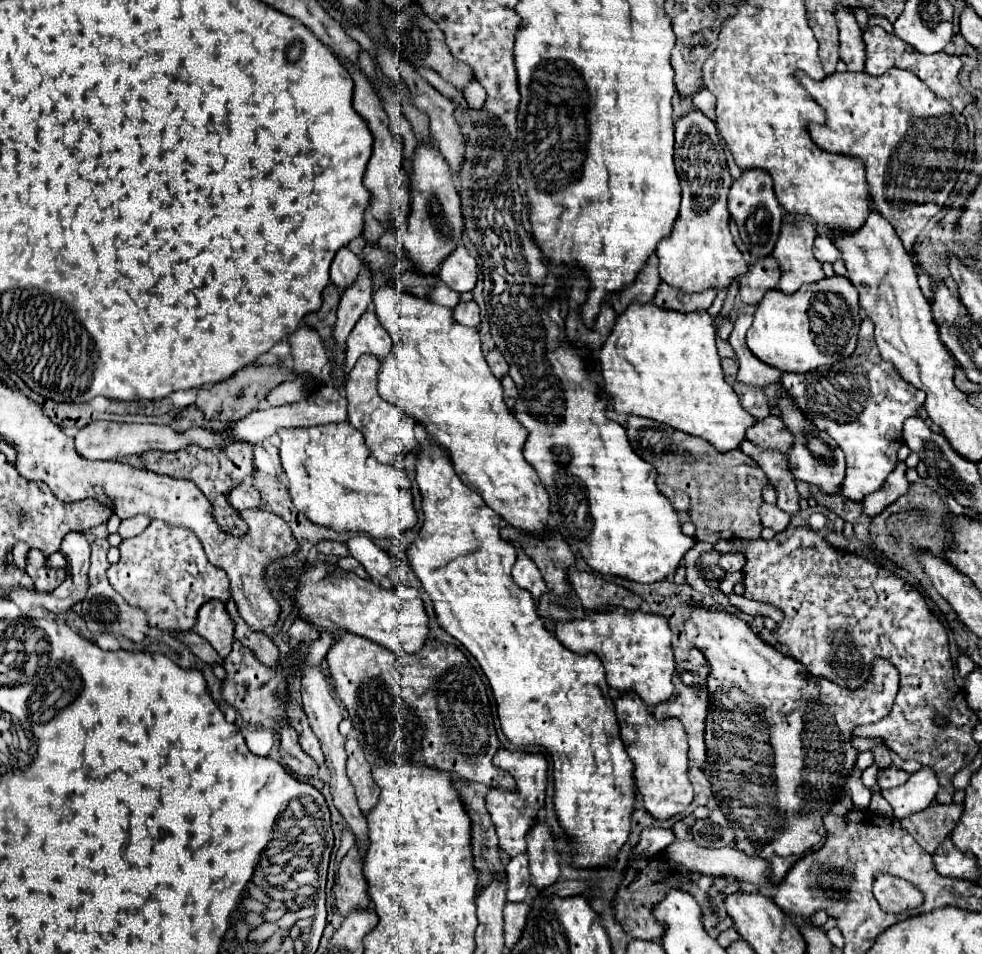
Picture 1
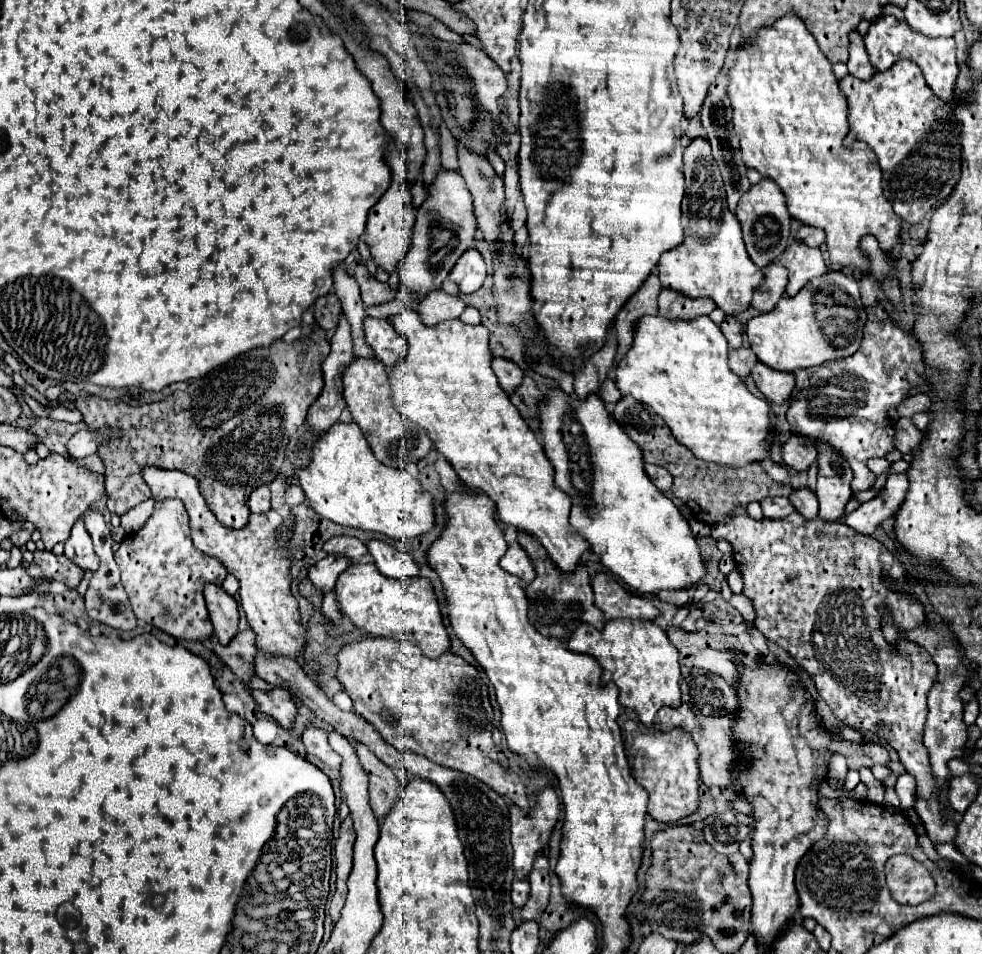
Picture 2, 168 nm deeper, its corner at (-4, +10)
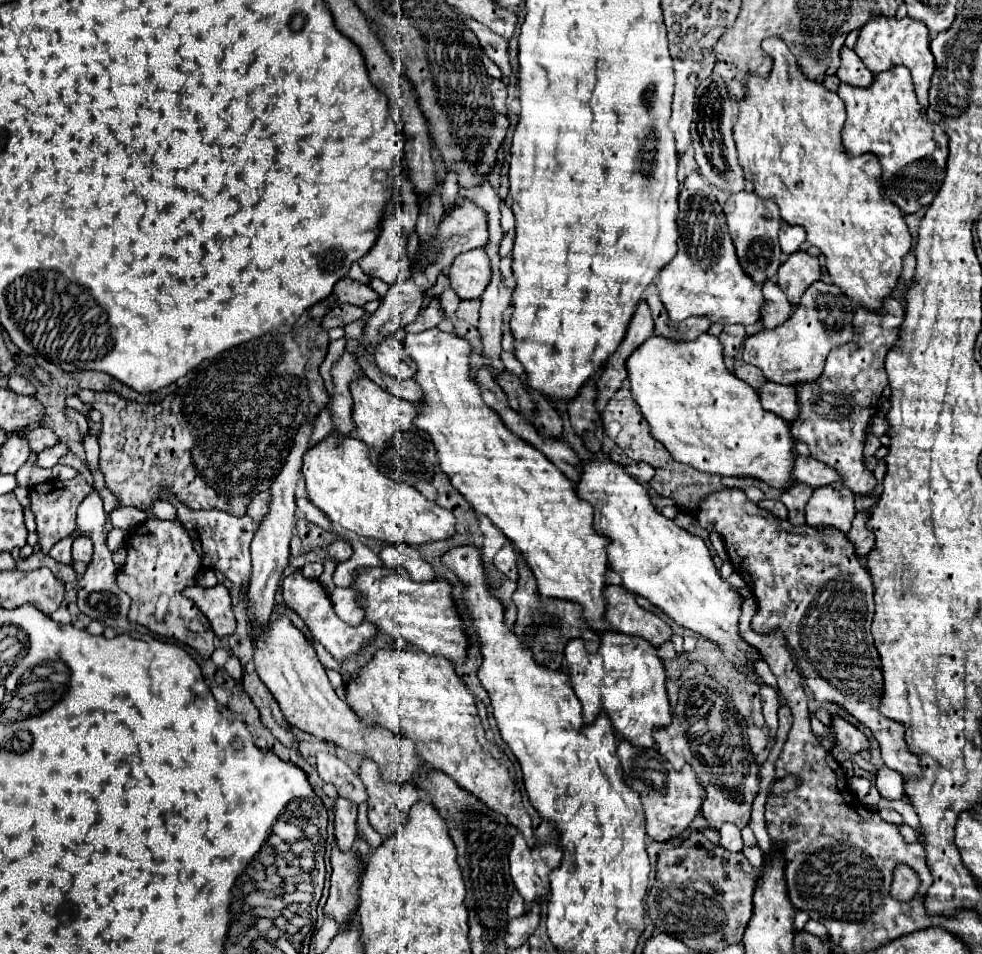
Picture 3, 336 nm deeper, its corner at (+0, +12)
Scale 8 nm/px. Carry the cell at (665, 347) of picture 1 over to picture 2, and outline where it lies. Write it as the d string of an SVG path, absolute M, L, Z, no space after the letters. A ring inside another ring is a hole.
M647 315L635 323L633 343L623 359L617 361L615 383L621 395L631 395L637 401L655 409L657 415L669 425L671 433L679 443L689 447L695 457L717 463L743 467L751 461L765 459L763 441L771 431L769 405L755 397L747 385L727 365L727 339L719 325L709 317L695 317L695 321L669 321L667 317Z

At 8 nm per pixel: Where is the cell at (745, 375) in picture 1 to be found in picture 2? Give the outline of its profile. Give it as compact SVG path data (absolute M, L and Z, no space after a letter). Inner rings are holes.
M757 361L755 369L751 369L751 377L759 391L773 403L783 403L789 399L795 387L793 373L775 373L775 369L767 369L767 365L761 365L761 361Z

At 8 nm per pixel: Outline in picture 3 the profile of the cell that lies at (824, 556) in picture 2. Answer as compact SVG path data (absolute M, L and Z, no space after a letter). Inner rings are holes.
M723 489L723 491L717 491L717 493L713 493L713 495L707 495L703 501L699 501L699 507L697 507L697 521L699 521L699 525L701 525L703 529L707 529L707 531L717 531L717 533L723 535L725 547L727 547L727 553L729 553L729 561L731 561L733 569L745 579L747 587L753 591L753 595L755 595L755 599L757 599L757 605L759 605L759 611L757 611L757 615L755 615L753 623L751 623L753 629L755 629L755 631L761 631L761 633L767 633L767 631L771 631L771 629L783 629L785 635L787 635L787 645L789 645L789 649L791 649L791 653L793 653L793 657L795 657L795 661L797 661L797 665L799 665L799 669L801 669L801 673L803 673L803 677L805 677L809 689L813 691L815 699L817 699L819 703L835 703L835 705L847 709L859 723L863 723L865 727L869 727L871 733L873 733L873 737L879 741L881 755L883 755L883 761L885 761L887 767L899 771L903 777L907 777L907 775L911 775L911 773L917 773L917 771L919 771L919 759L917 759L913 753L909 753L907 747L905 747L905 741L903 741L903 731L905 731L905 729L903 729L899 723L893 723L891 719L887 719L887 717L883 717L883 715L879 713L879 699L881 699L881 691L883 691L883 677L881 677L879 653L877 653L875 643L873 643L873 637L871 637L873 583L871 583L871 577L869 577L869 573L867 573L867 569L865 569L865 561L855 555L855 547L847 541L847 537L845 537L841 531L835 531L835 529L815 531L813 527L801 527L801 531L799 531L797 527L791 527L789 521L781 521L781 519L777 519L775 515L771 515L769 511L765 511L765 509L757 507L755 503L751 503L751 501L747 499L747 495L745 495L743 491L739 491L739 489Z

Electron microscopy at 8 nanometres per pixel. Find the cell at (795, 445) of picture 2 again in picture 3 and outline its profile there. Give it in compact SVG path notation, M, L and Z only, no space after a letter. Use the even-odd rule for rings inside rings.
M803 455L797 457L793 473L795 473L795 477L797 477L799 483L805 483L805 485L809 485L813 489L841 481L839 475L837 475L837 471L833 467L827 467L825 463L819 463L817 459L803 457Z

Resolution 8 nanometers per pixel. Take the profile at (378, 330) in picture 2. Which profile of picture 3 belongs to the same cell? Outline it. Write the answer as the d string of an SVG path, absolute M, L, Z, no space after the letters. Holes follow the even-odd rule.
M393 335L373 349L373 357L379 371L385 375L391 375L395 379L415 377L415 361L407 355L403 343L399 343Z

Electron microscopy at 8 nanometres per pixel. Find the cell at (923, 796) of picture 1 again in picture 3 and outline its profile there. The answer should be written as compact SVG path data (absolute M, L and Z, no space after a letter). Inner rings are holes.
M881 767L877 771L875 785L885 799L901 799L903 797L903 775L889 767Z

